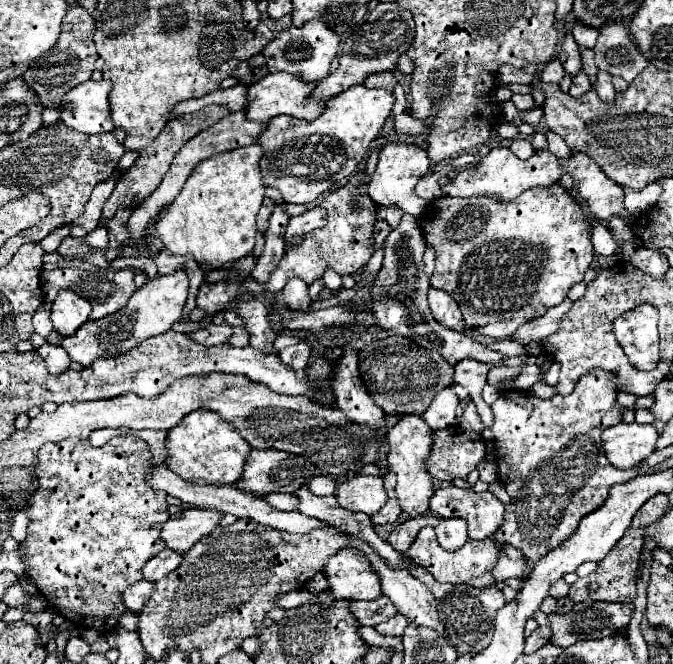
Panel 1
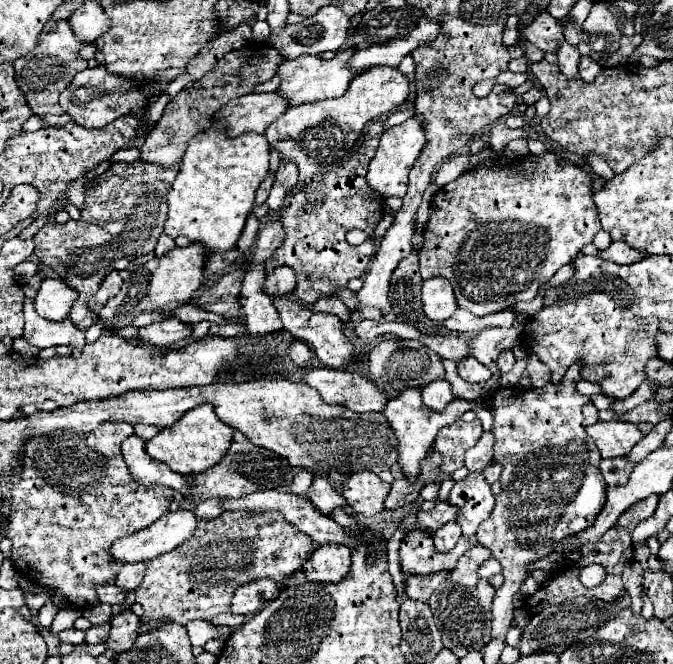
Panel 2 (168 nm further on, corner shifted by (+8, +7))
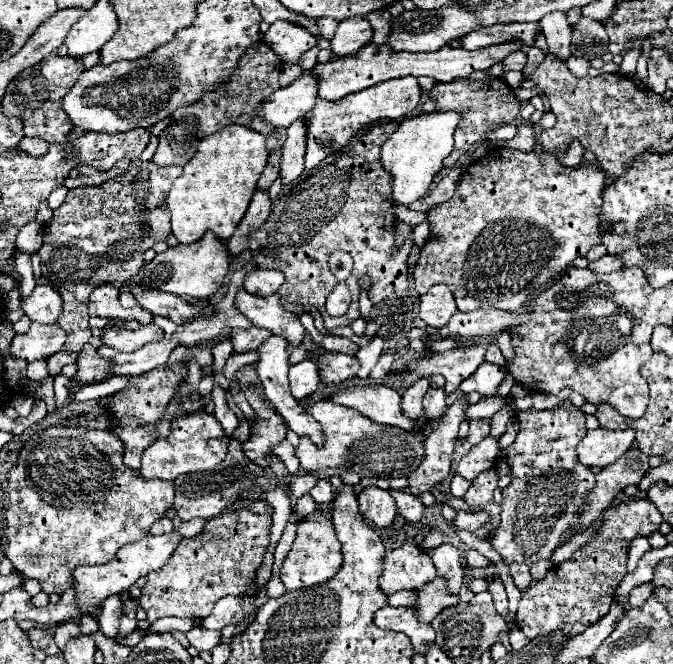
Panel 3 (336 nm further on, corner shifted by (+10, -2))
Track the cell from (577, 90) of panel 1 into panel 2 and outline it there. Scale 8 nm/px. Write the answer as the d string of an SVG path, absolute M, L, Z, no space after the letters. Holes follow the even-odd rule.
M566 39L560 41L558 45L558 67L560 71L566 75L566 77L576 77L578 75L578 59L580 59L580 53L576 47L572 47Z

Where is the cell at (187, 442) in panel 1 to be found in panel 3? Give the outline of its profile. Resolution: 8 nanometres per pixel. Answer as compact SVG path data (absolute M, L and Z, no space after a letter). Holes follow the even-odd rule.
M200 410L194 414L184 414L172 420L170 434L166 438L158 438L150 448L142 454L142 468L140 474L144 478L160 478L160 480L176 480L180 474L192 474L192 472L204 472L214 468L222 458L226 458L228 452L228 438L220 426L220 422Z

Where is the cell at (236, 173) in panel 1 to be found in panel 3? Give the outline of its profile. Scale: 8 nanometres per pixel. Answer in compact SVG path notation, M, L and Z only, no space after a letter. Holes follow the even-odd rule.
M234 124L206 136L192 160L184 166L184 172L174 180L166 198L176 240L180 244L192 244L208 230L212 230L218 240L228 240L250 204L256 182L266 168L266 158L264 136L252 128Z

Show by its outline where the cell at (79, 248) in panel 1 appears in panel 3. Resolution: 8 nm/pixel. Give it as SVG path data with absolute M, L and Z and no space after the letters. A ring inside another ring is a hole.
M132 160L130 168L120 174L114 180L108 180L100 186L80 186L68 190L68 196L64 204L54 210L54 218L44 226L44 246L40 248L40 260L42 260L42 282L56 288L62 294L62 314L58 318L58 326L66 330L68 340L66 346L50 356L48 372L54 376L60 372L62 366L74 364L78 358L80 348L90 340L92 328L88 324L88 298L98 284L104 284L104 280L116 280L116 286L122 282L132 280L144 266L144 252L152 248L156 242L162 242L170 236L170 210L166 206L166 196L182 172L180 166L156 166L154 162L140 162Z

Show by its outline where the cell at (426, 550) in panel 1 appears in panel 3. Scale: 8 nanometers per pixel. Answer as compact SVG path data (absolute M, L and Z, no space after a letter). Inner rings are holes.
M402 544L396 550L386 552L380 588L386 594L398 590L420 590L438 576L430 554L418 546Z

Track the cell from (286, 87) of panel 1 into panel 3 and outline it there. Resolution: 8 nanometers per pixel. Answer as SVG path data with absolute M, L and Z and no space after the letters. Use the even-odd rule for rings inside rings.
M510 42L510 44L498 44L498 46L486 46L482 50L464 50L464 48L450 48L444 46L438 52L422 52L422 54L410 54L410 52L390 52L390 48L386 44L366 44L360 52L356 52L354 56L342 56L342 58L334 58L326 64L316 64L314 76L318 76L318 98L324 100L340 100L348 94L360 92L364 88L376 86L384 80L392 80L392 78L404 78L404 76L430 76L436 82L450 82L456 78L466 78L468 74L476 72L476 70L486 70L490 66L494 66L496 62L504 60L510 52L522 48L522 44L518 42Z

